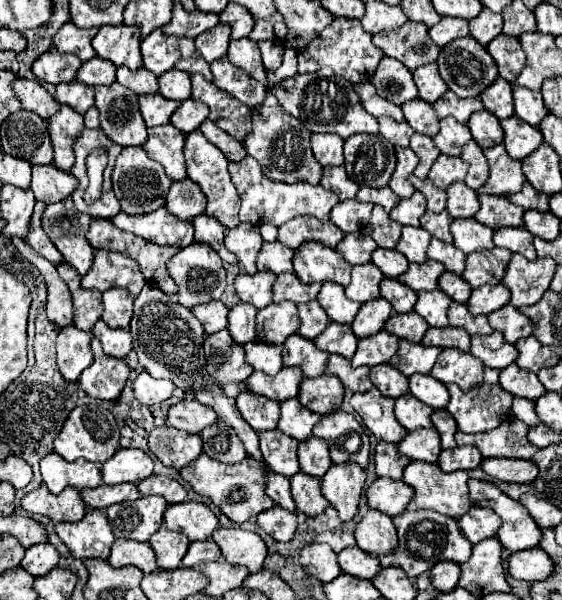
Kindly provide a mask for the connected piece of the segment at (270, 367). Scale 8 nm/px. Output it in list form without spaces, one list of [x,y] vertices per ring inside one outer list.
[[[251,341],[245,343],[245,361],[255,369],[263,371],[267,375],[275,375],[283,365],[281,365],[281,345],[271,345],[263,341]]]

